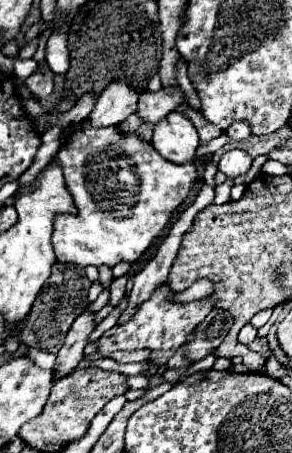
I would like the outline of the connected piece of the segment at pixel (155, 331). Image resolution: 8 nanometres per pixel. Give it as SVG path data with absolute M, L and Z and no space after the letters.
M163 285L163 289L155 291L155 297L151 297L151 301L145 301L139 311L135 313L135 317L131 321L127 321L127 325L115 325L113 329L109 329L99 341L89 343L85 349L85 355L93 355L93 353L101 353L101 355L109 355L113 351L121 351L121 349L177 349L181 347L189 333L207 317L207 313L211 311L211 301L201 299L201 301L193 301L187 305L179 305L169 301L169 293L171 289L167 285Z

